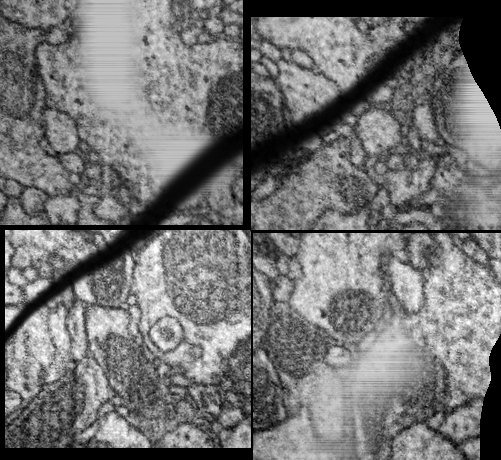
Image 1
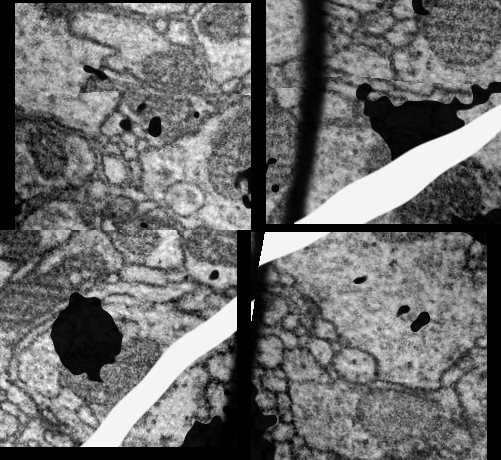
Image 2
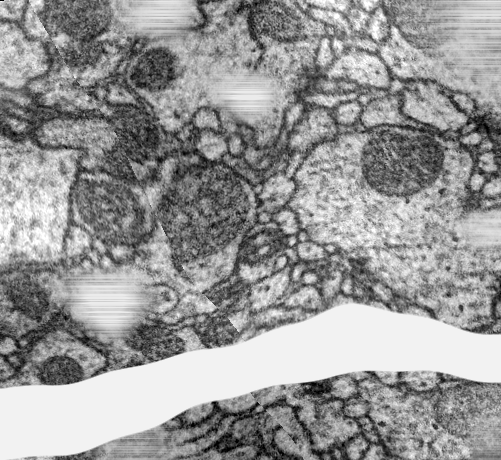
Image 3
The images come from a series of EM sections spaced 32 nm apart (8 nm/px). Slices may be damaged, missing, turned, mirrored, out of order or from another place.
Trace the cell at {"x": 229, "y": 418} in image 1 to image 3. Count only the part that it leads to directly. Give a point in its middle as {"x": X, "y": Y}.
{"x": 78, "y": 241}

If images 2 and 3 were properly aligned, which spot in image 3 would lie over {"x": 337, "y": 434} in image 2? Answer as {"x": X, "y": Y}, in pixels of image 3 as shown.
{"x": 424, "y": 443}

